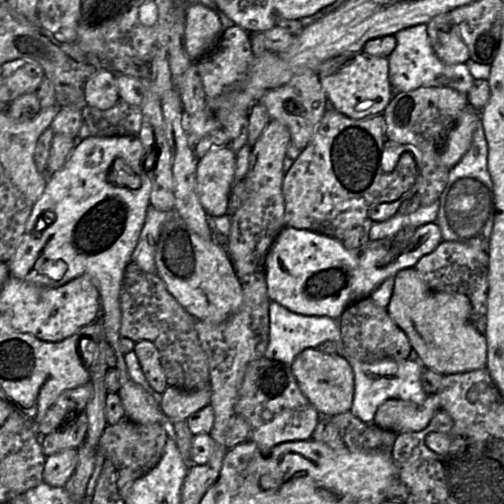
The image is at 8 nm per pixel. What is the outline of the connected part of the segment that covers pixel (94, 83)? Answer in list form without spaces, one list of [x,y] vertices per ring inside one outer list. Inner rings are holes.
[[[108,66],[98,67],[95,74],[85,83],[86,104],[100,110],[107,110],[119,99],[116,74]]]

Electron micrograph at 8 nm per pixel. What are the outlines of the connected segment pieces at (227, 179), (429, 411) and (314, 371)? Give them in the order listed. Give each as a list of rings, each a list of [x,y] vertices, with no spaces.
[[[228,146],[211,149],[198,159],[197,195],[207,215],[215,217],[228,213],[235,166],[236,154]]]
[[[435,393],[421,403],[388,399],[377,409],[374,423],[395,433],[417,432],[423,430],[439,411],[440,398]]]
[[[307,348],[291,364],[300,390],[321,416],[334,417],[351,409],[354,397],[354,372],[345,358]]]

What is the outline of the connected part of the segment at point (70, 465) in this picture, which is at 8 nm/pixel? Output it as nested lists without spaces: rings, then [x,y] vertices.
[[[66,449],[46,457],[43,481],[53,487],[65,487],[78,462],[78,449]]]

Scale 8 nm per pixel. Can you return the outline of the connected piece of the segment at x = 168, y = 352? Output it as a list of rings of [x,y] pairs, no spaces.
[[[155,273],[124,275],[120,294],[120,336],[135,343],[152,342],[159,351],[160,362],[168,386],[194,391],[210,385],[207,359],[195,328],[196,319],[170,294],[163,280]]]

